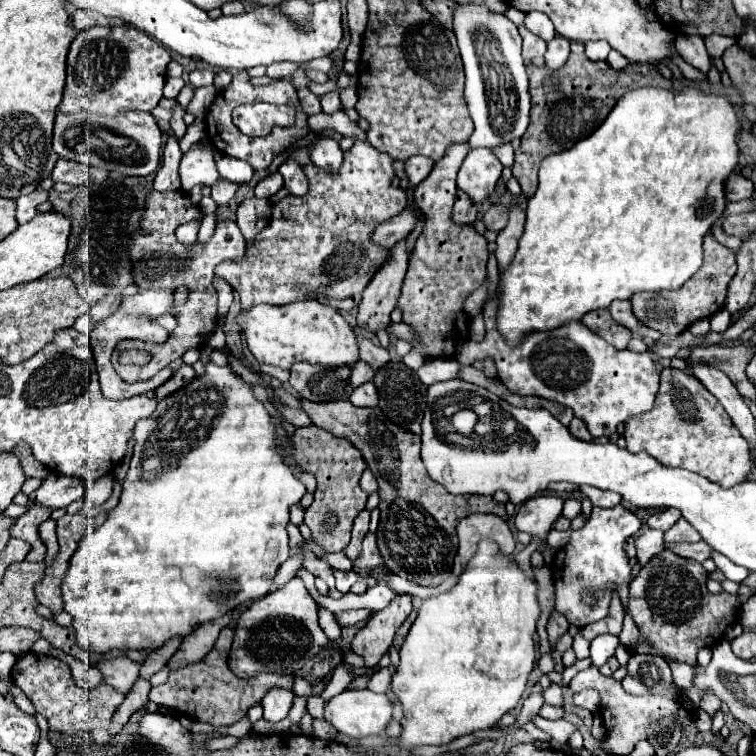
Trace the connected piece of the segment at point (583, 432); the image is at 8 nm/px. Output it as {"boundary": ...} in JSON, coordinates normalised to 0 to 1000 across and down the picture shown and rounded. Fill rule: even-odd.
{"boundary":[[[759,550],[757,553],[757,558],[754,558],[754,571],[765,579],[765,582],[775,582],[775,585],[780,585],[783,582],[783,577],[780,577],[780,571],[778,571],[778,566],[775,566],[775,561],[765,553],[765,550]]]}

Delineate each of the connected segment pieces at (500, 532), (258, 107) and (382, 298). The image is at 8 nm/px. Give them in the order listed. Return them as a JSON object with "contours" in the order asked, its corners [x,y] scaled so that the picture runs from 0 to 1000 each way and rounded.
{"contours":[[[[619,680],[606,693],[606,733],[601,738],[601,762],[608,762],[619,746],[619,741],[627,735],[627,728],[632,722],[635,712],[651,712],[659,717],[661,728],[669,733],[680,730],[680,712],[672,698],[672,693],[659,685],[656,680]]],[[[352,135],[320,138],[310,146],[310,164],[325,180],[352,180],[362,167],[389,167],[392,146],[386,140],[365,140]]],[[[537,315],[516,328],[516,341],[497,357],[495,368],[479,386],[474,405],[474,431],[484,431],[489,439],[511,434],[516,413],[524,407],[529,381],[537,365],[540,328]]]]}

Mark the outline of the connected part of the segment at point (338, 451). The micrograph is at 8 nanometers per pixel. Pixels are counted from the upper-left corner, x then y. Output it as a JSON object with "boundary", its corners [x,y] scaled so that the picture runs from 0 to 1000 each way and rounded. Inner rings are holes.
{"boundary":[[[392,566],[392,571],[376,585],[378,595],[392,606],[394,614],[402,616],[402,622],[413,624],[418,630],[421,646],[415,651],[415,664],[405,672],[402,690],[413,701],[415,714],[434,730],[439,728],[455,728],[463,720],[463,704],[468,685],[484,672],[487,653],[476,646],[476,630],[484,622],[484,611],[458,579],[447,579],[426,566]],[[434,680],[442,680],[444,696],[439,701],[429,701],[429,688]]]}

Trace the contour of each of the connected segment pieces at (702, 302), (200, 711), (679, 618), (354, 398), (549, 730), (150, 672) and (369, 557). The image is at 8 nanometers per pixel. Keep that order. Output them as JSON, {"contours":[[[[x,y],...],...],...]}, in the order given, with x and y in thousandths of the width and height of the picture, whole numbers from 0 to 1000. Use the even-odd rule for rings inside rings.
{"contours":[[[[942,310],[931,315],[931,349],[929,354],[905,373],[897,384],[873,384],[873,386],[844,386],[833,394],[839,418],[857,434],[870,437],[873,442],[902,442],[913,434],[915,426],[926,421],[937,421],[944,413],[958,407],[960,381],[968,365],[974,362],[974,339],[968,331],[960,331],[955,323],[944,317]]],[[[299,828],[291,836],[286,852],[280,854],[280,860],[275,862],[272,870],[267,870],[265,876],[257,876],[251,881],[228,886],[217,905],[204,907],[198,913],[196,926],[206,929],[209,934],[225,937],[230,942],[246,944],[257,952],[275,955],[280,960],[302,960],[302,958],[310,958],[310,955],[320,952],[325,947],[328,937],[344,931],[354,913],[360,913],[360,910],[386,913],[389,910],[389,897],[386,894],[341,892],[331,899],[312,897],[302,884],[302,862],[304,862],[304,854],[307,854],[307,844],[310,844],[310,831]]],[[[876,728],[873,733],[860,738],[847,751],[844,762],[833,770],[833,788],[831,788],[831,804],[828,804],[831,815],[841,823],[852,849],[836,852],[831,857],[849,857],[849,865],[860,865],[860,860],[865,857],[884,873],[884,878],[905,876],[905,878],[918,881],[923,860],[942,857],[947,852],[944,841],[958,841],[960,831],[971,820],[976,820],[976,810],[981,802],[976,786],[963,786],[963,783],[942,786],[942,783],[937,783],[934,767],[937,767],[937,757],[931,754],[931,749],[926,743],[918,743],[913,738],[902,738],[886,728]]],[[[484,505],[474,513],[468,513],[463,519],[463,532],[468,537],[479,537],[479,540],[495,540],[500,534],[500,521],[497,521],[497,513],[492,505]]],[[[706,947],[704,955],[730,976],[730,979],[728,979],[728,987],[730,987],[730,989],[743,989],[743,987],[749,987],[751,979],[754,979],[754,971],[759,971],[759,968],[765,966],[759,958],[754,958],[754,955],[749,955],[749,952],[725,955],[725,952],[714,950],[714,947]]],[[[233,843],[221,848],[217,854],[208,861],[200,862],[194,870],[194,876],[187,881],[184,894],[197,899],[206,889],[209,889],[233,862],[241,849],[241,844]]],[[[484,706],[479,714],[479,730],[474,735],[474,741],[466,743],[468,746],[468,757],[481,767],[489,765],[489,754],[500,746],[505,746],[505,735],[500,730],[497,722],[497,709],[495,706]]]]}

